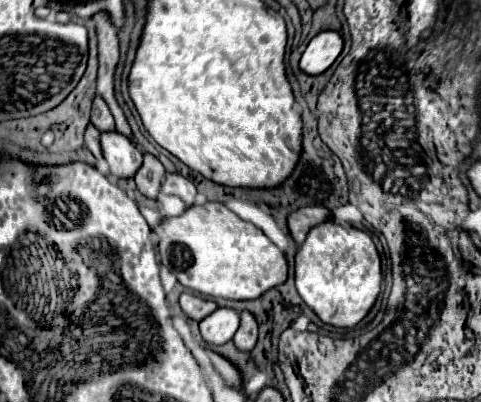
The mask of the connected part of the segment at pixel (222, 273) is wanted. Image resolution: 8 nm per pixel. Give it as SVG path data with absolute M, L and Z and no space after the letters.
M222 202L188 208L182 216L166 218L156 230L162 266L176 274L178 282L194 292L226 300L256 300L288 278L284 252L252 222L242 220Z

